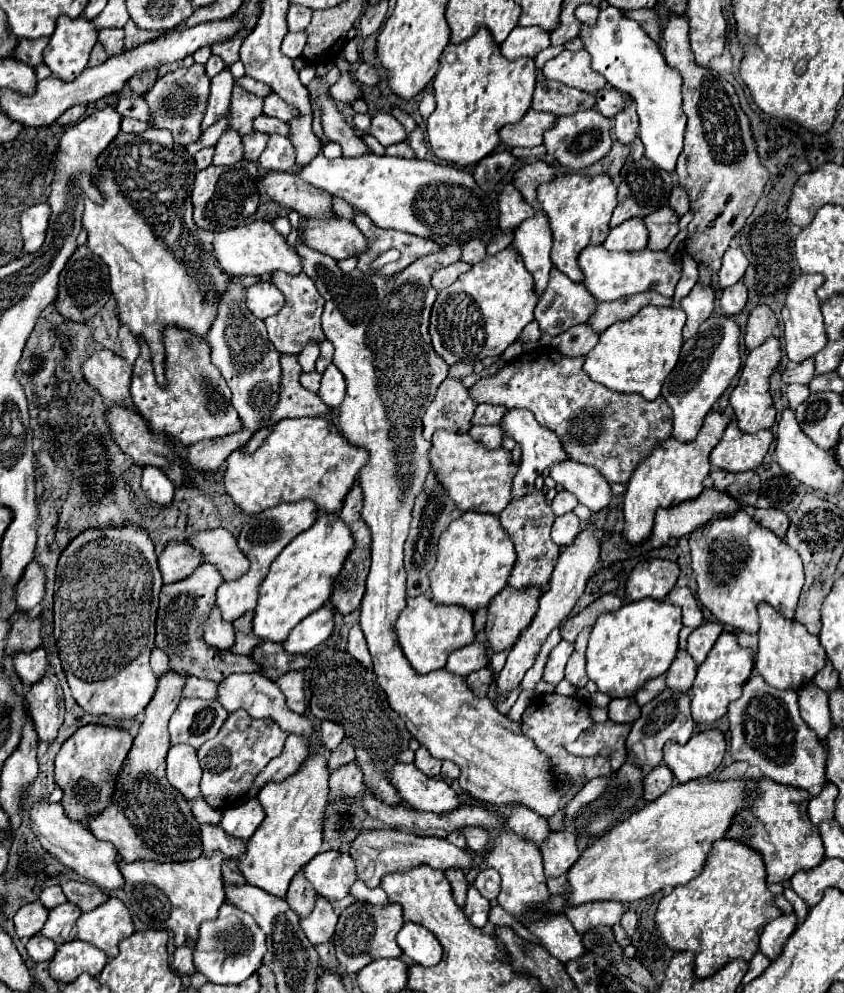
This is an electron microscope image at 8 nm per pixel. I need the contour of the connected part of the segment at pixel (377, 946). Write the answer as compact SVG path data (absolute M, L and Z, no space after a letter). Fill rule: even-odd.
M352 903L346 907L338 919L336 933L334 933L334 947L340 965L350 973L356 975L358 969L368 965L380 957L400 957L402 951L396 943L396 933L402 929L402 905L388 903L388 905L372 905L372 903Z

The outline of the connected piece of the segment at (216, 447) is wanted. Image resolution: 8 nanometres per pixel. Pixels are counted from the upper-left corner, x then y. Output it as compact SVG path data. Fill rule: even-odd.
M242 429L240 433L222 437L218 441L200 441L196 445L190 445L188 465L196 471L216 471L226 461L226 457L240 445L244 445L250 437L252 433L248 429Z

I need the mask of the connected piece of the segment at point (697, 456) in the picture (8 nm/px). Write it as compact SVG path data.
M710 411L694 441L680 443L676 439L668 439L660 443L660 447L656 447L652 455L642 461L642 465L636 467L634 475L628 481L628 491L624 493L624 503L622 503L622 513L624 513L622 537L628 543L642 545L644 541L648 541L648 535L652 533L654 527L654 513L658 507L670 509L702 493L704 489L702 481L710 473L710 451L722 439L722 433L728 423L730 419L722 411Z

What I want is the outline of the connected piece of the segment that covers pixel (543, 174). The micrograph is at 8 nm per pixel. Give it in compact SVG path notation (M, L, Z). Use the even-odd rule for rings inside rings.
M536 161L536 163L528 163L528 165L520 167L514 173L512 183L522 193L526 203L534 205L536 203L536 189L538 189L538 185L552 181L552 177L554 177L552 165L548 165L544 161Z

